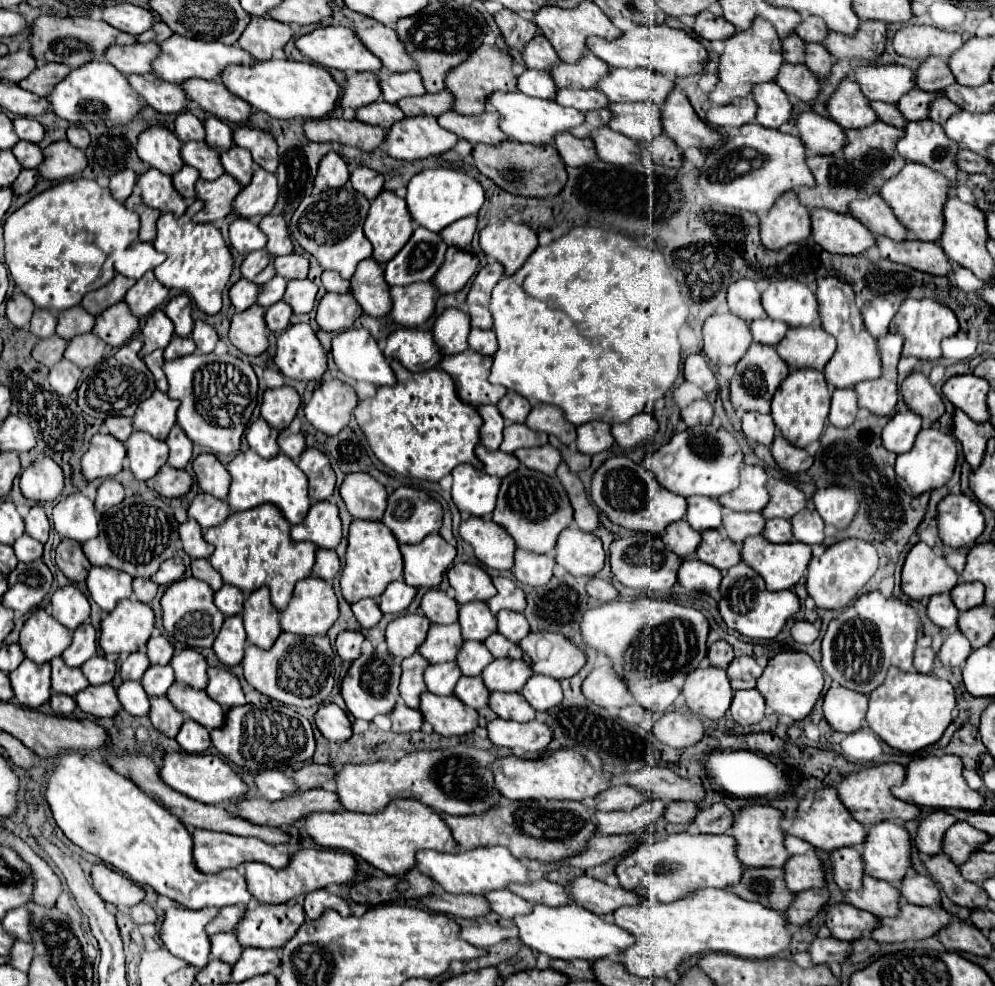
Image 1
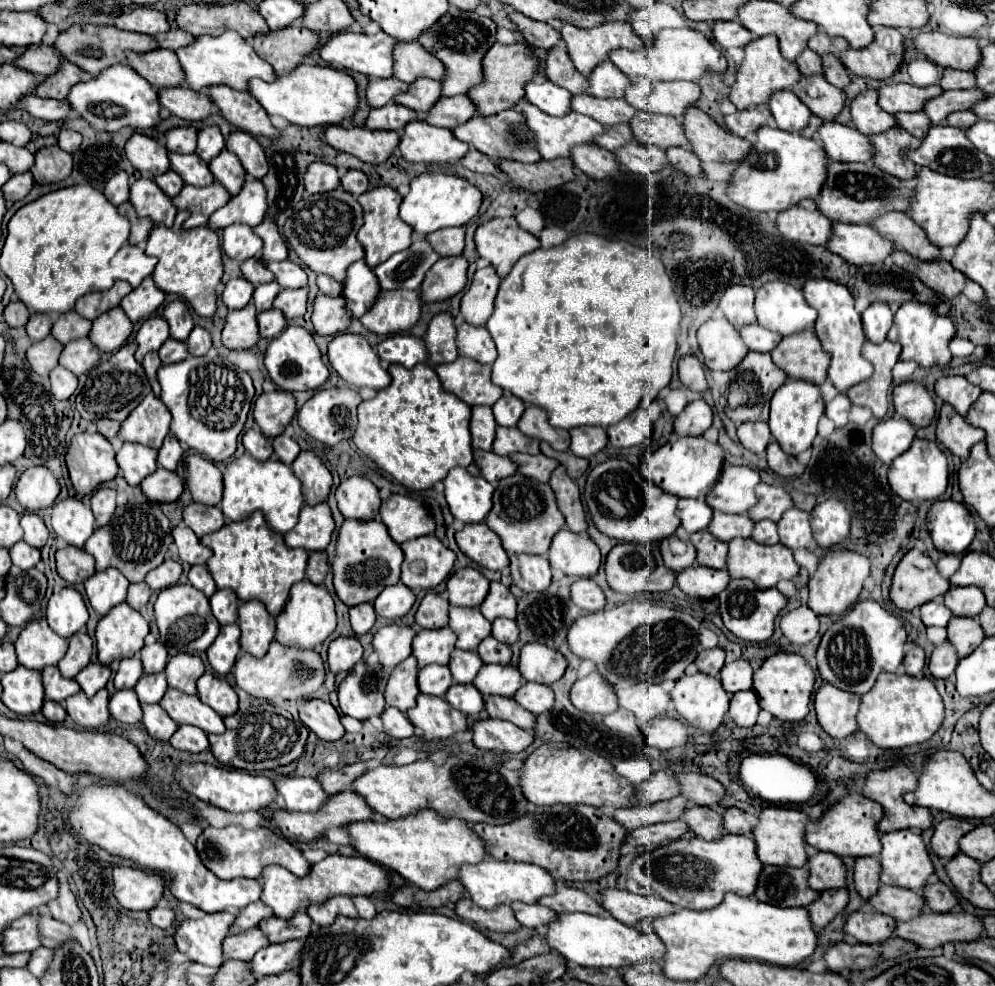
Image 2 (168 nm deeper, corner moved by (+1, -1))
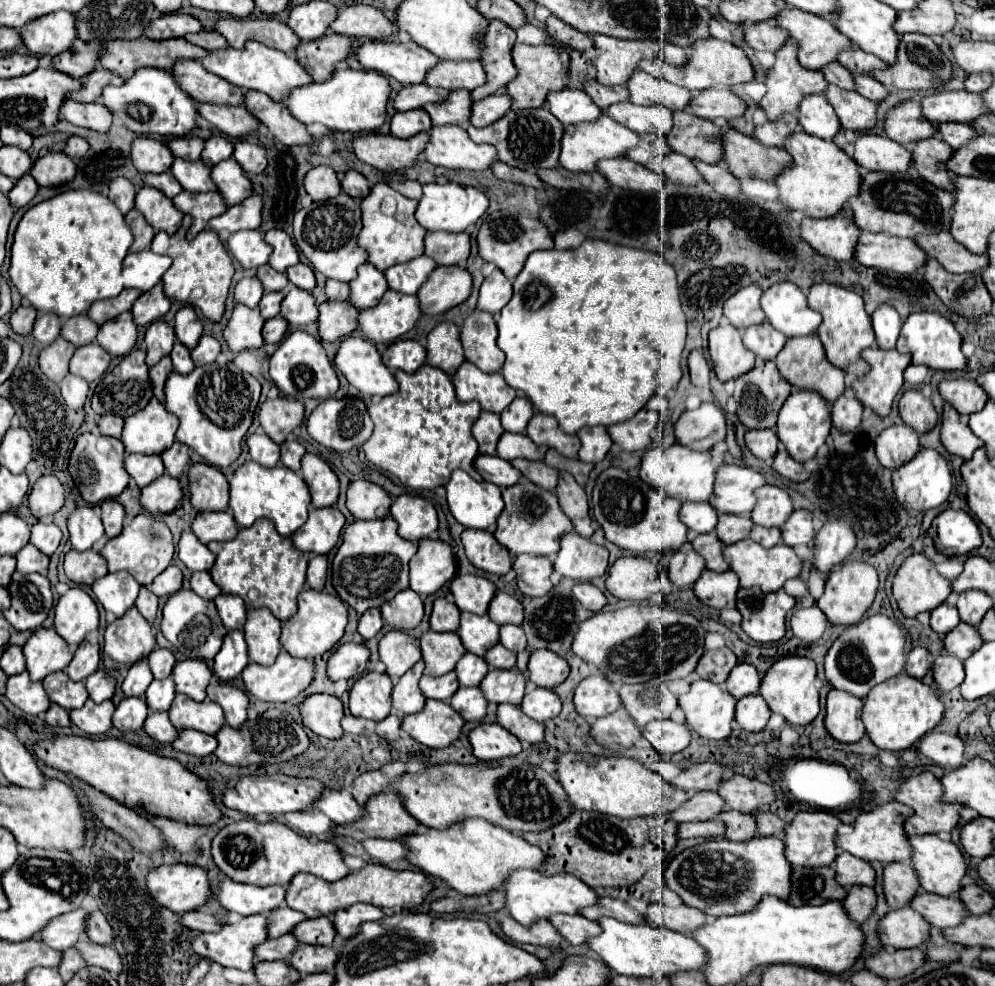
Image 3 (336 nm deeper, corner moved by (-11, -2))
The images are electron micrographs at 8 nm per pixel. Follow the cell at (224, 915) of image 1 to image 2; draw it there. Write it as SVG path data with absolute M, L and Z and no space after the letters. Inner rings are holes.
M258 900L258 902L248 904L246 908L242 908L242 910L238 912L238 918L236 918L236 922L232 924L230 930L232 930L232 934L246 932L246 930L250 930L250 928L256 928L262 920L266 920L266 918L270 918L270 916L274 916L272 908L264 906L264 904Z

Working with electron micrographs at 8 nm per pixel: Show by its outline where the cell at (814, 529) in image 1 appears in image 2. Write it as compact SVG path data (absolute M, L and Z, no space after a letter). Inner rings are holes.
M788 510L778 522L780 542L792 550L806 548L812 542L812 532L808 528L808 512L804 510Z

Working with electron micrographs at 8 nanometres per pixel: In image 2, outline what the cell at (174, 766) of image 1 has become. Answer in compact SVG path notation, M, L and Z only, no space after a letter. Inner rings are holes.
M180 764L174 772L178 784L182 790L186 790L190 796L196 796L204 802L210 802L222 810L228 812L248 812L248 810L264 810L268 808L278 792L276 786L270 778L266 776L252 776L248 772L240 772L240 770L226 770L226 768L216 768L210 764Z

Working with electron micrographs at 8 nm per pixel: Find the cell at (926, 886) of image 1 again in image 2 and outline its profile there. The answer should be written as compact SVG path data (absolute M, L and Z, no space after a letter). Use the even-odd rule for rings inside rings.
M944 882L928 884L924 890L924 898L932 912L950 912L958 906L956 892L950 886L946 886Z

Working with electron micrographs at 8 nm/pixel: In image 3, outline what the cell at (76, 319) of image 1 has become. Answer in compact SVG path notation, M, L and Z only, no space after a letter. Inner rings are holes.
M76 315L62 325L62 337L74 343L76 347L92 343L96 339L96 333L98 333L98 325L88 315Z

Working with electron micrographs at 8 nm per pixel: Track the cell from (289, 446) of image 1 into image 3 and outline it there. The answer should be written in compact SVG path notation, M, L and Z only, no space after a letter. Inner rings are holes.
M288 439L288 441L284 441L284 443L280 445L280 451L282 451L282 457L280 457L282 465L286 465L286 467L292 469L292 471L300 471L300 459L302 459L302 455L306 453L304 447L302 447L298 441Z

